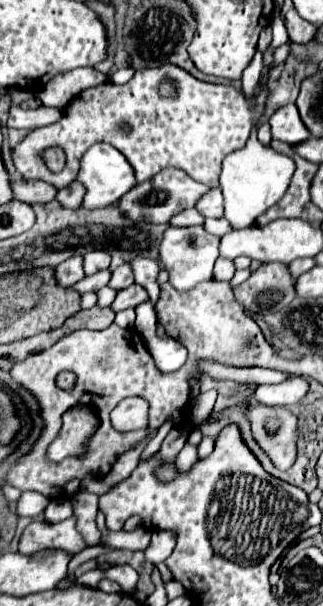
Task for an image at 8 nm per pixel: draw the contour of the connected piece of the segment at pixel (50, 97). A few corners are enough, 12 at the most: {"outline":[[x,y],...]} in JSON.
{"outline":[[96,68],[54,76],[38,94],[44,106],[62,108],[78,92],[108,80]]}

